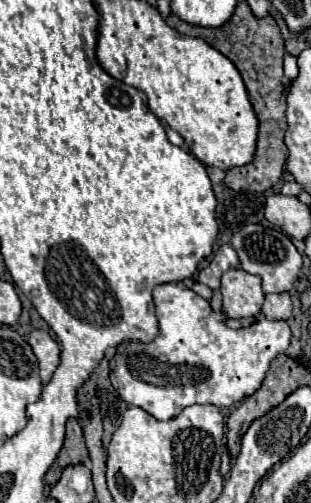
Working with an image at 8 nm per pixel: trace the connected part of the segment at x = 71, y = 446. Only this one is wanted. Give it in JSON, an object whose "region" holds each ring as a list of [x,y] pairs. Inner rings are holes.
{"region":[[[69,419],[67,421],[67,433],[65,433],[65,443],[55,459],[55,463],[49,467],[49,471],[45,473],[45,481],[51,485],[59,479],[61,469],[71,465],[71,463],[85,463],[89,459],[85,441],[83,441],[83,431],[77,423],[77,419]]]}

